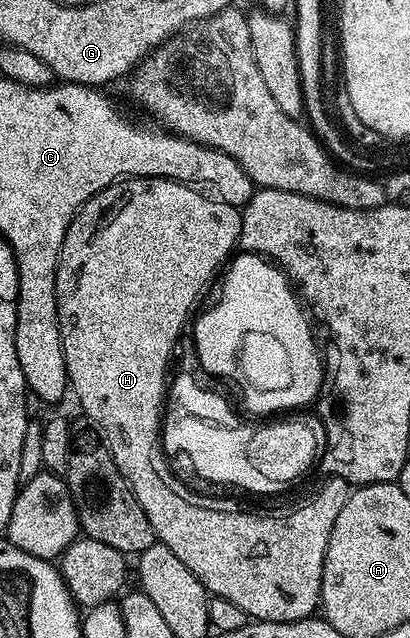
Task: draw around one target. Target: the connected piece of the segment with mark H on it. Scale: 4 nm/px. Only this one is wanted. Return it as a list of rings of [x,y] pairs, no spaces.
[[[131,178],[114,186],[106,195],[93,195],[77,210],[77,214],[70,221],[67,233],[63,237],[63,245],[57,262],[57,272],[55,273],[57,328],[61,334],[65,368],[69,374],[69,387],[72,394],[73,391],[77,394],[77,399],[81,402],[86,417],[91,422],[98,423],[101,426],[101,431],[105,434],[106,441],[109,442],[109,451],[113,454],[111,462],[116,467],[117,472],[128,481],[129,487],[133,490],[133,496],[139,501],[147,521],[151,521],[151,529],[156,542],[167,545],[167,549],[171,549],[171,553],[175,553],[175,557],[179,557],[179,561],[183,561],[183,565],[187,565],[187,569],[191,569],[191,573],[195,573],[195,577],[199,577],[199,581],[204,585],[210,596],[227,597],[227,601],[239,605],[239,609],[243,609],[243,613],[247,613],[250,620],[297,622],[300,619],[310,618],[318,610],[321,601],[323,561],[327,553],[327,541],[331,537],[335,517],[339,517],[343,505],[347,505],[351,485],[346,479],[326,478],[324,480],[326,483],[322,485],[321,492],[316,492],[313,495],[313,500],[308,509],[301,511],[301,515],[293,515],[293,519],[249,519],[249,515],[221,515],[217,511],[205,511],[203,505],[196,507],[186,485],[184,487],[173,476],[173,471],[169,468],[168,463],[170,460],[163,450],[163,400],[167,395],[165,370],[169,367],[169,358],[173,355],[173,346],[176,345],[177,338],[180,337],[181,330],[185,327],[185,322],[190,322],[189,310],[192,309],[193,302],[200,297],[201,290],[209,283],[209,278],[217,270],[220,272],[223,264],[230,258],[227,252],[221,251],[221,247],[236,248],[241,237],[241,211],[221,202],[216,197],[208,199],[205,195],[208,194],[202,193],[196,186],[188,183],[177,183],[173,179]]]

